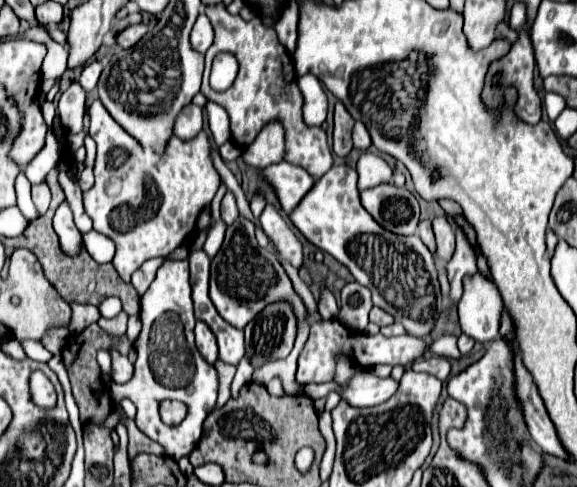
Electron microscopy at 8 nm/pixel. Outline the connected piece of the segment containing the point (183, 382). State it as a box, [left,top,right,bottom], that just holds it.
[108,260,218,460]

